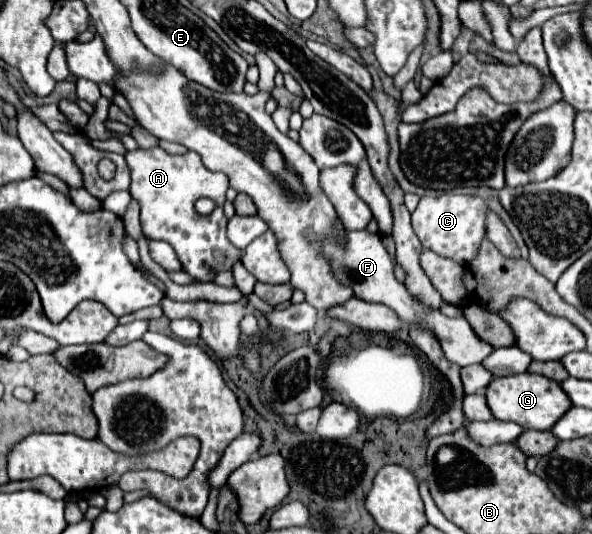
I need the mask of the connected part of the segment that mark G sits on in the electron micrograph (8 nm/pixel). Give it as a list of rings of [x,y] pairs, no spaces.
[[[520,373],[520,375],[510,375],[510,377],[496,377],[488,389],[486,389],[486,399],[492,415],[500,421],[516,421],[524,429],[550,429],[570,407],[572,401],[560,387],[560,383],[550,381],[544,375],[536,373]]]

